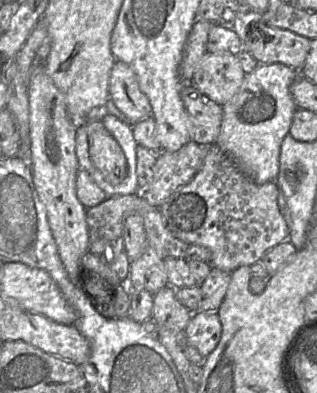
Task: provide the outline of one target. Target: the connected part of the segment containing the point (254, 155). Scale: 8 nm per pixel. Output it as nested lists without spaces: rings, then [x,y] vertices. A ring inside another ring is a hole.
[[[282,63],[259,64],[253,72],[245,75],[239,91],[221,106],[223,119],[216,144],[256,184],[276,182],[281,144],[289,133],[293,115],[297,109],[291,94],[291,86],[299,76],[300,72]]]

